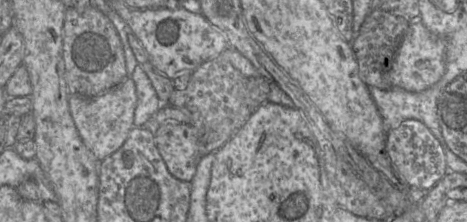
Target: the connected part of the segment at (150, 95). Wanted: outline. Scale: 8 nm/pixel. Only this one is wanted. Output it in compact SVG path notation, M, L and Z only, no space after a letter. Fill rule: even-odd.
M138 64L130 76L135 83L137 105L134 113L134 127L148 126L155 115L161 102L146 73Z

